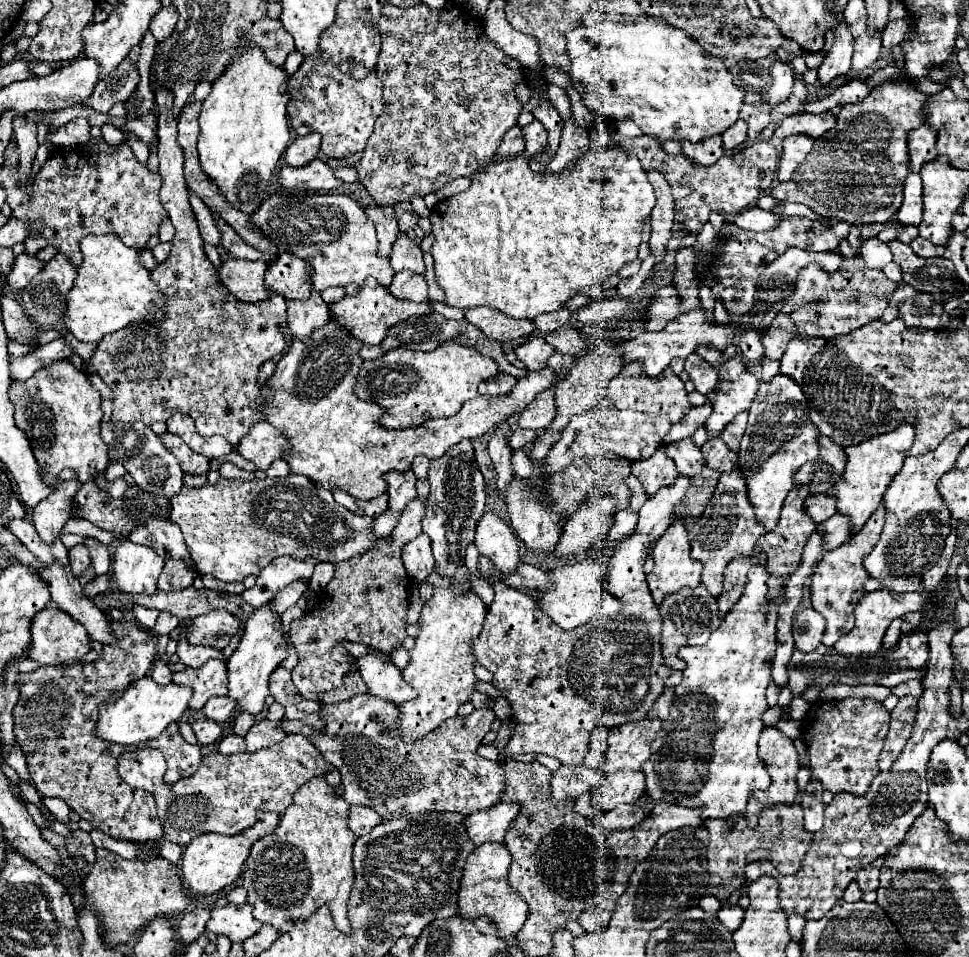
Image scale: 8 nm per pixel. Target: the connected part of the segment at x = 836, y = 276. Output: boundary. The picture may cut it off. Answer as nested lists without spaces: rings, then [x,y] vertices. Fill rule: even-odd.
[[[855,255],[853,259],[841,257],[841,265],[833,273],[825,273],[819,263],[809,263],[795,281],[793,295],[789,301],[783,303],[779,309],[779,317],[787,317],[795,309],[807,305],[807,303],[823,303],[817,309],[817,321],[815,323],[793,323],[789,319],[773,319],[773,327],[767,329],[763,335],[763,347],[765,357],[779,361],[785,353],[785,347],[791,339],[803,335],[803,337],[835,337],[835,335],[847,335],[853,329],[859,329],[875,319],[881,317],[881,313],[887,309],[887,301],[891,291],[897,289],[897,283],[889,281],[881,269],[867,267],[861,255]],[[817,277],[817,279],[815,279]],[[827,281],[827,283],[825,283]],[[789,337],[789,339],[787,339]]]

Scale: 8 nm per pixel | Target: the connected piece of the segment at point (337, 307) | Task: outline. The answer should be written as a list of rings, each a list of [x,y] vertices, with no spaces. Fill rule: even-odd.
[[[365,279],[365,283],[357,289],[355,295],[345,295],[343,299],[335,301],[329,305],[331,317],[343,327],[347,329],[355,339],[359,339],[365,345],[379,345],[387,333],[389,327],[393,327],[399,321],[405,321],[409,317],[415,315],[427,315],[433,313],[429,303],[407,303],[403,299],[395,299],[393,295],[389,295],[387,287],[381,287],[375,279]]]

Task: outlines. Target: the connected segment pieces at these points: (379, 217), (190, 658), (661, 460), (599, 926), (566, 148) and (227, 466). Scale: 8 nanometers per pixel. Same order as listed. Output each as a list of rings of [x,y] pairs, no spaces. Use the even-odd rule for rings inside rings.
[[[379,205],[365,207],[365,211],[367,211],[367,215],[373,221],[375,231],[377,231],[377,241],[379,241],[377,253],[379,253],[379,257],[389,259],[391,257],[391,247],[399,237],[395,211],[391,207],[379,207]]]
[[[185,639],[179,641],[177,655],[179,655],[179,659],[181,659],[185,665],[189,665],[189,667],[201,667],[201,665],[207,663],[209,659],[221,659],[221,661],[225,661],[223,651],[211,649],[211,647],[193,647],[193,645],[187,645]]]
[[[663,449],[655,451],[655,455],[645,461],[631,463],[631,473],[641,481],[649,497],[653,497],[661,487],[669,487],[677,481],[675,465],[671,463],[671,459]]]
[[[591,907],[581,913],[579,923],[587,933],[597,933],[597,931],[605,931],[609,927],[609,919],[611,919],[611,911]]]
[[[567,117],[563,121],[565,121],[565,127],[563,127],[563,135],[561,135],[561,143],[559,143],[557,155],[547,165],[547,169],[553,171],[553,173],[565,169],[579,155],[583,155],[589,149],[589,145],[591,145],[591,133],[589,133],[589,129],[577,127],[571,121],[571,117]]]
[[[227,461],[219,463],[219,473],[221,473],[221,477],[225,479],[242,479],[250,481],[255,478],[254,472],[242,470],[235,467],[235,465],[231,465],[231,463],[227,463]]]

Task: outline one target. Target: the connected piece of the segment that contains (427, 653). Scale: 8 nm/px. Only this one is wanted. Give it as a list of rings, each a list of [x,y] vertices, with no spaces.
[[[453,583],[447,589],[435,589],[433,597],[423,603],[419,617],[421,629],[415,637],[415,647],[409,651],[409,663],[403,669],[403,679],[417,691],[417,699],[399,705],[397,723],[385,733],[399,737],[405,743],[425,737],[443,719],[455,717],[457,709],[467,703],[469,695],[475,691],[477,677],[473,673],[473,667],[477,665],[477,661],[471,653],[471,641],[481,631],[481,623],[487,615],[487,605],[475,593],[465,597],[451,595],[451,587]]]

